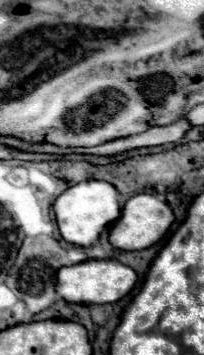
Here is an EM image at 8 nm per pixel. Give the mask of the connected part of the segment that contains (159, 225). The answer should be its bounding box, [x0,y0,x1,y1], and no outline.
[109,192,171,250]

